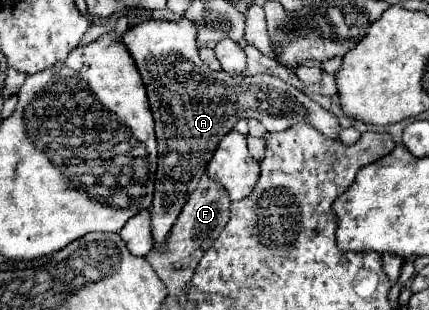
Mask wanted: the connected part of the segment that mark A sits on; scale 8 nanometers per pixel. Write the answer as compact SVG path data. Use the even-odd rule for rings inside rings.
M188 18L176 22L148 20L124 34L126 46L134 54L134 62L146 84L156 122L158 172L150 208L156 244L170 232L186 198L206 172L218 142L232 130L238 118L260 118L268 132L282 132L298 122L314 126L328 138L338 138L342 132L338 118L330 110L324 110L300 88L280 78L268 74L228 76L224 72L212 72L199 58L197 36L198 26Z

